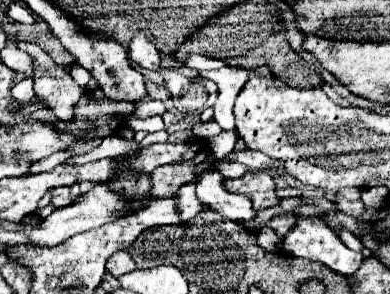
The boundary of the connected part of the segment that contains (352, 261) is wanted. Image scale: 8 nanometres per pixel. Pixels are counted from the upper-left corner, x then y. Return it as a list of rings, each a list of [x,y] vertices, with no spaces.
[[[297,218],[297,226],[287,234],[281,250],[287,256],[321,262],[339,274],[353,274],[363,262],[363,256],[349,250],[319,218]]]

